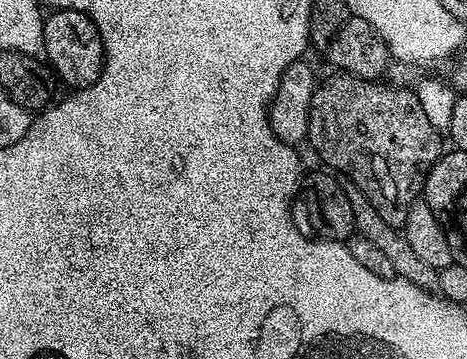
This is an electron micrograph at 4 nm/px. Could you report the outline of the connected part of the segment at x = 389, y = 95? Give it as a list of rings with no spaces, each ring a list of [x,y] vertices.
[[[355,74],[331,75],[314,88],[308,120],[309,145],[314,145],[315,152],[331,166],[327,166],[331,171],[360,188],[388,224],[405,227],[408,208],[419,201],[426,174],[443,153],[438,139],[440,131],[432,128],[413,89],[385,86],[385,81]]]

